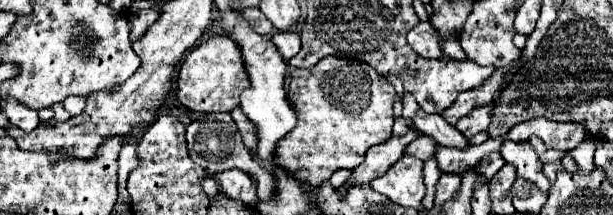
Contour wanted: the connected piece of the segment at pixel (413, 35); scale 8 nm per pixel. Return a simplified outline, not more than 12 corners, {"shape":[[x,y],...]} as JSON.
{"shape":[[427,21],[407,33],[425,59],[443,57],[439,35]]}

